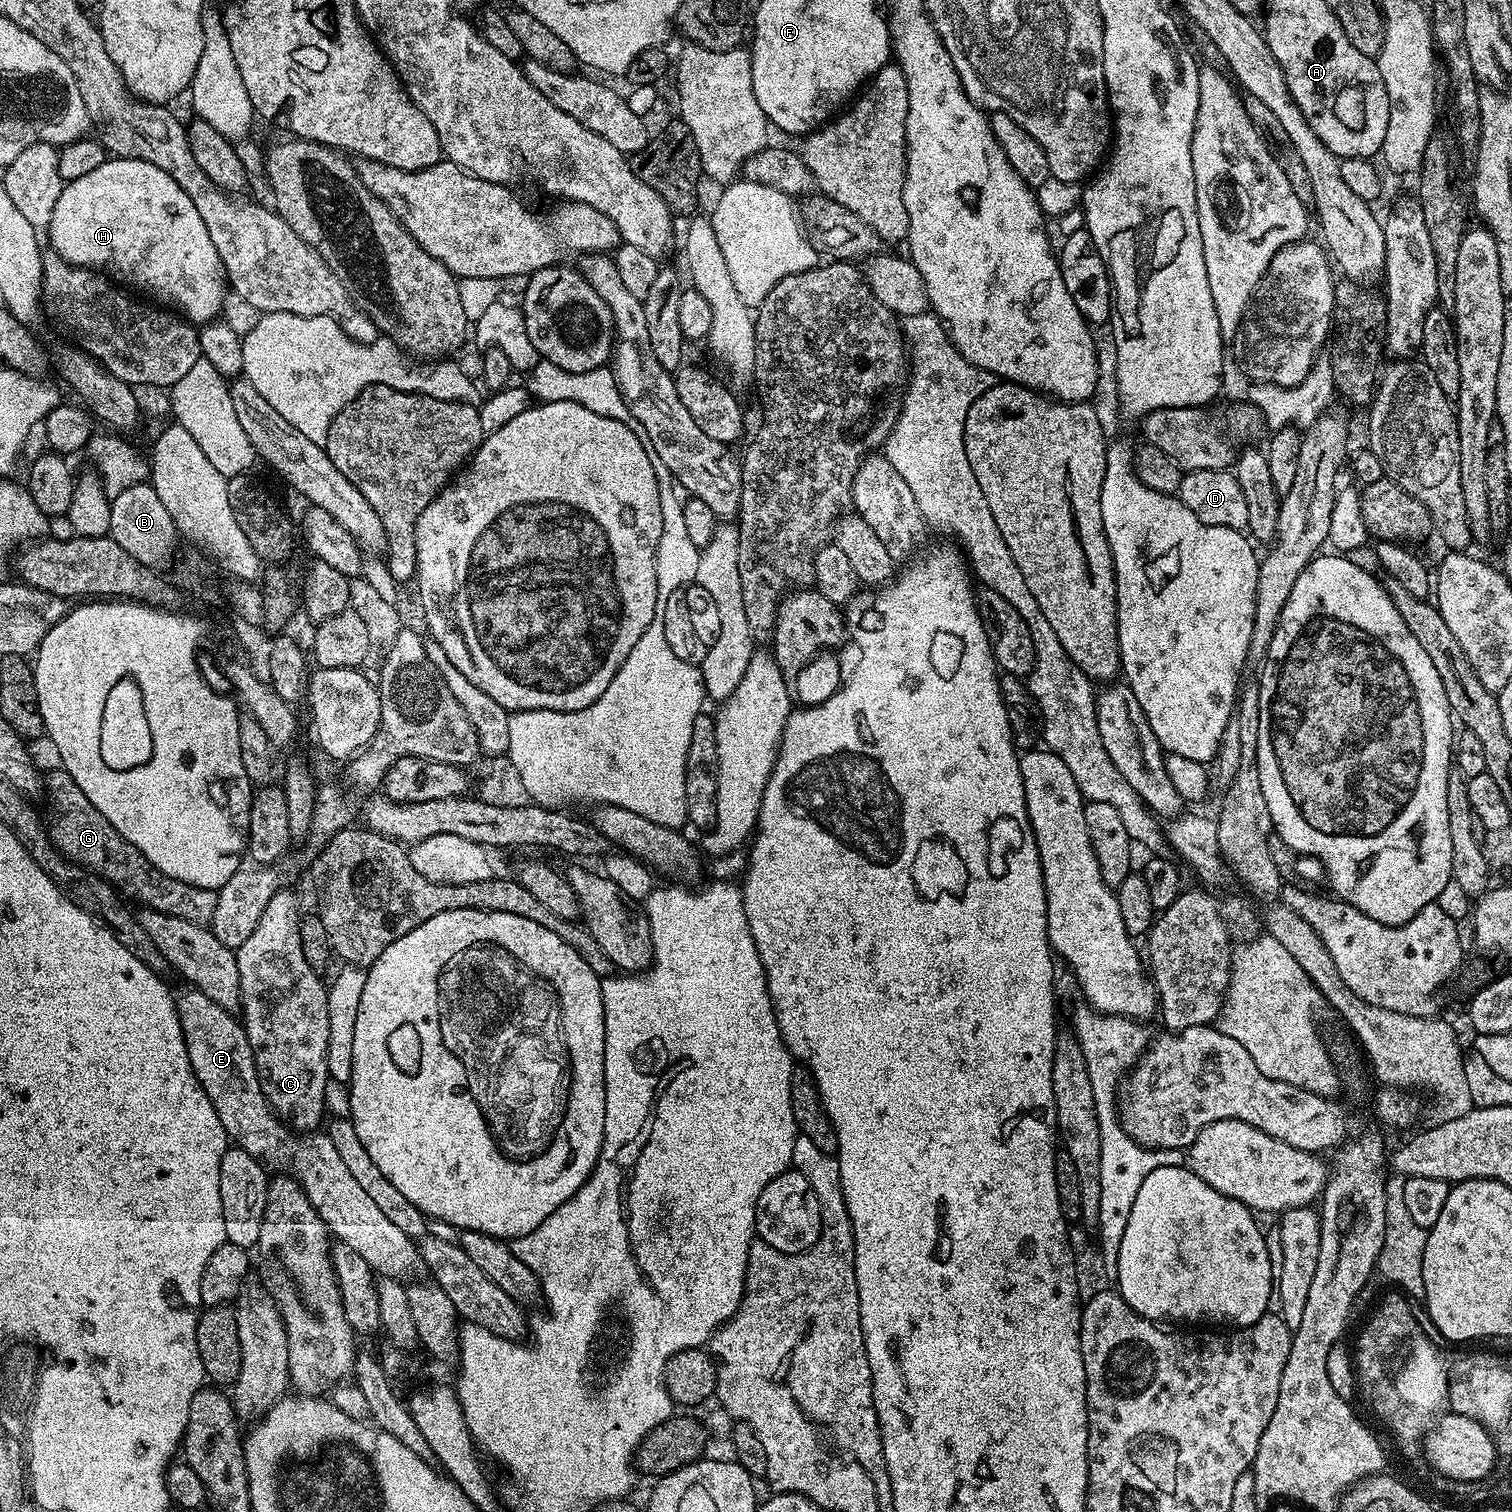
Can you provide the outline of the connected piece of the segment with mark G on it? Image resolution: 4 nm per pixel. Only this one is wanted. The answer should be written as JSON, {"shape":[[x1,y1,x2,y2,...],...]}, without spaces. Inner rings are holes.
{"shape":[[63,770,47,773,46,784,52,787,56,795,56,801,52,804,52,824,47,825,48,837,52,839,52,845,64,855,65,860,72,860,75,864,82,864,89,872,104,877,113,888,119,890,125,897,133,896,137,905,153,908,162,914,174,914,174,918,182,918,186,922,211,925,214,918,214,906,218,906,216,892,211,888,202,886,190,886,190,882,178,882,178,878,170,878,170,874,160,874,152,867,141,852,82,794,78,788,78,782,70,778,70,774]]}

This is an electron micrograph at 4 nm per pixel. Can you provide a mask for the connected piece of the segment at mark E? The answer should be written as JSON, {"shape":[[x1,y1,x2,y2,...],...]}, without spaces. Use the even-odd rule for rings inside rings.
{"shape":[[187,991,177,995,175,1002,190,1066,206,1098,210,1098,218,1114,217,1121,222,1122,229,1141,235,1147,246,1150,246,1154,273,1173,291,1174,329,1233,339,1243,362,1254,373,1273,397,1278,412,1276,416,1271,419,1273,422,1268,420,1251,413,1237,402,1234,402,1230,398,1230,398,1226,394,1226,394,1222,378,1210,378,1206,366,1195,366,1190,354,1182,350,1169,342,1163,338,1150,334,1150,334,1142,330,1142,327,1131,297,1134,269,1108,256,1074,254,1054,243,1023,233,1013,218,1006,218,1002,210,1002,206,994]]}

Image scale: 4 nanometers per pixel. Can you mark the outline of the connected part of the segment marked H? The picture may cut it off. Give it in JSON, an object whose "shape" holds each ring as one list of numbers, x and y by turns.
{"shape":[[105,158,98,170,67,181,54,206,48,234,51,249,68,264,101,270,125,285,141,288,156,296,157,303,179,309,193,325,203,326,221,315,226,277,210,234,206,234,206,226,202,218,198,218,190,194,186,194,166,170,158,170,158,166,150,166,150,162]]}

